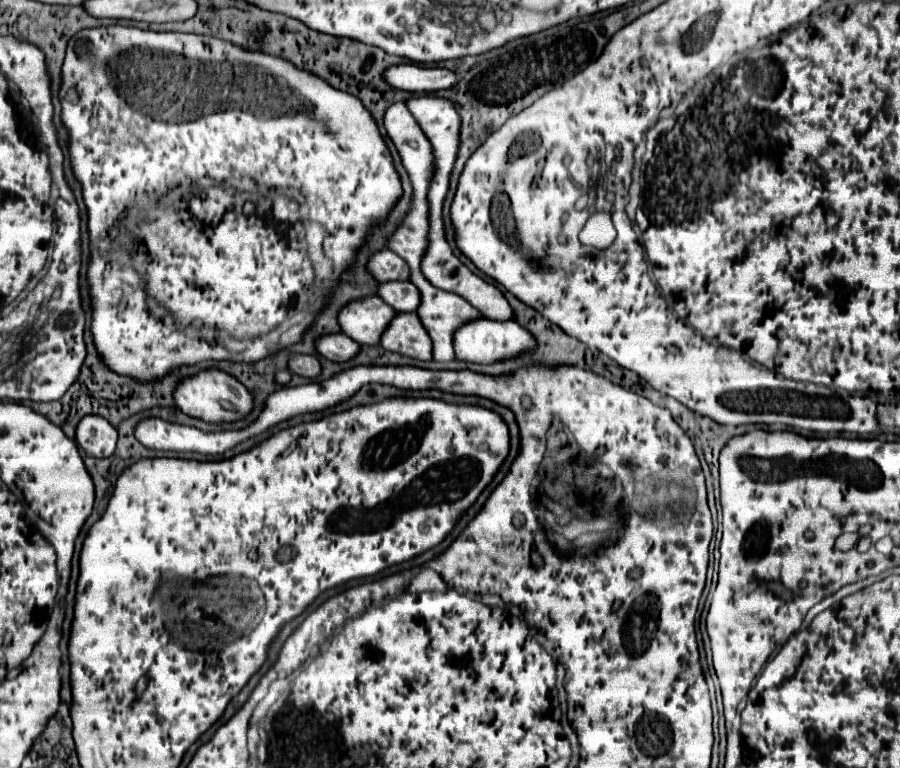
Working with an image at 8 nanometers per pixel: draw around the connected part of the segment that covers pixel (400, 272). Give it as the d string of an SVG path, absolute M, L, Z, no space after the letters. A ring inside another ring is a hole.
M383 250L371 256L369 272L379 282L393 282L393 280L409 280L409 266L403 258L399 258L391 250Z

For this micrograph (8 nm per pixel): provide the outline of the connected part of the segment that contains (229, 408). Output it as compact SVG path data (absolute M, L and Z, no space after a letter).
M205 370L193 378L183 380L175 390L175 402L181 412L193 418L201 418L207 424L231 424L243 420L253 410L253 394L237 378L221 370Z

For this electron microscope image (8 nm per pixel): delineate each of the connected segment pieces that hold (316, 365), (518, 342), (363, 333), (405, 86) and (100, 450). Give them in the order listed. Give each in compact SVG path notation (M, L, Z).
M295 354L289 360L291 372L305 376L305 378L317 378L321 374L321 362L315 356L305 356L305 354Z
M485 318L485 320L477 320L477 324L467 324L467 328L461 328L461 332L457 332L457 340L453 346L455 346L457 360L461 362L495 364L495 362L511 360L525 352L531 352L537 346L537 340L531 336L531 332L527 332L515 320L497 322L497 320Z
M371 296L345 306L339 314L339 324L343 334L353 338L355 342L377 346L381 342L381 334L393 318L395 310L379 296Z
M399 64L385 72L385 80L397 90L407 92L437 92L457 84L457 74L453 70L435 66L417 66L417 64Z
M85 416L77 426L79 446L95 458L107 458L115 452L117 430L101 416Z

